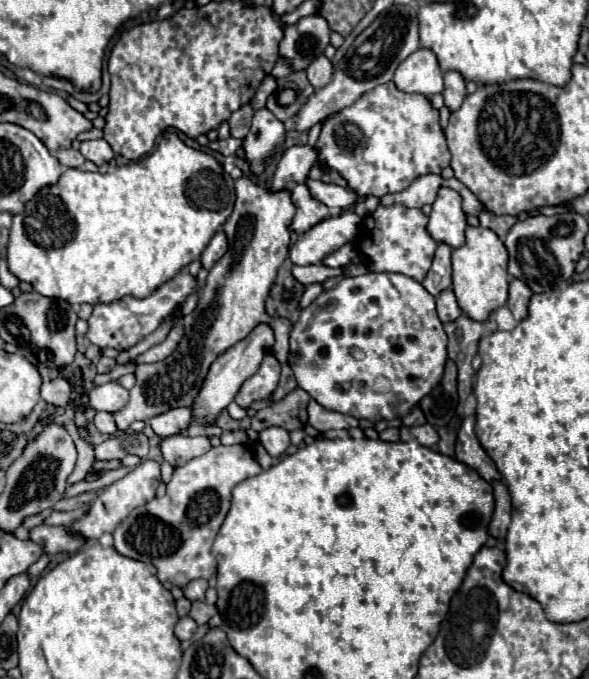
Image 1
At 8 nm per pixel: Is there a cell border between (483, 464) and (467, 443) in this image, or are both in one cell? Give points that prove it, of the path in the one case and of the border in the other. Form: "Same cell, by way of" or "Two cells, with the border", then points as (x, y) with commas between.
Same cell, by way of (473, 454)

